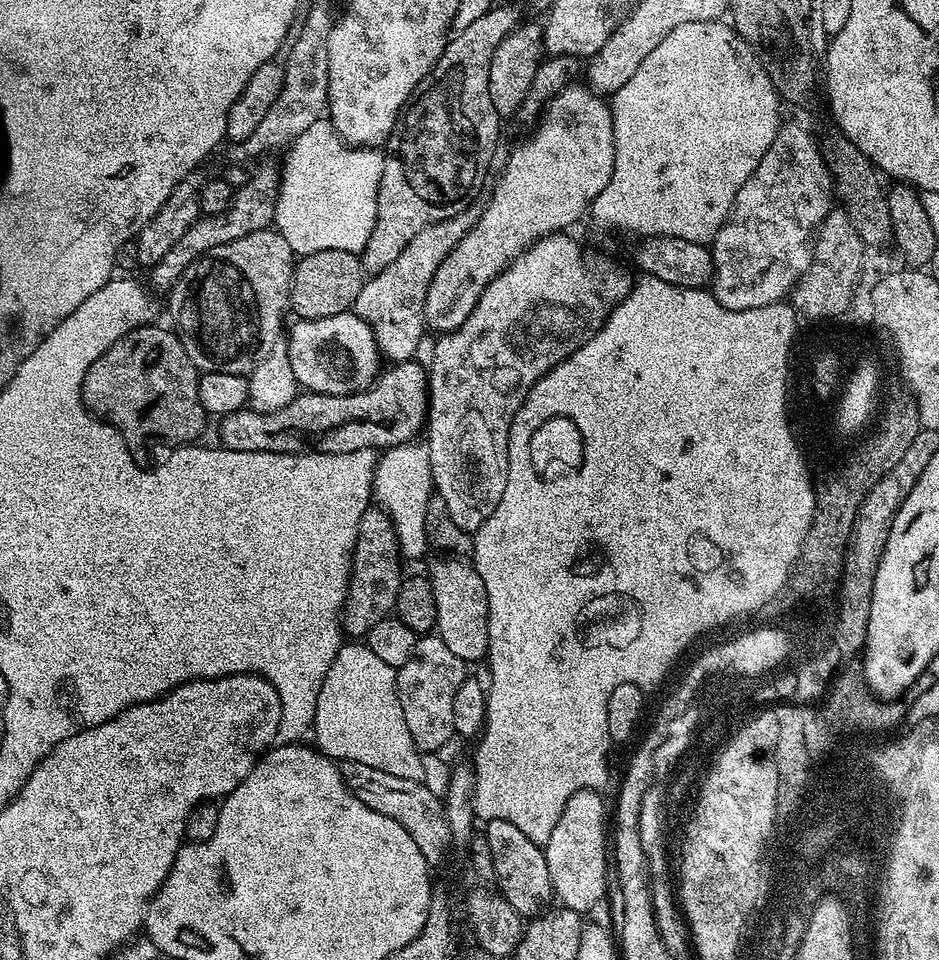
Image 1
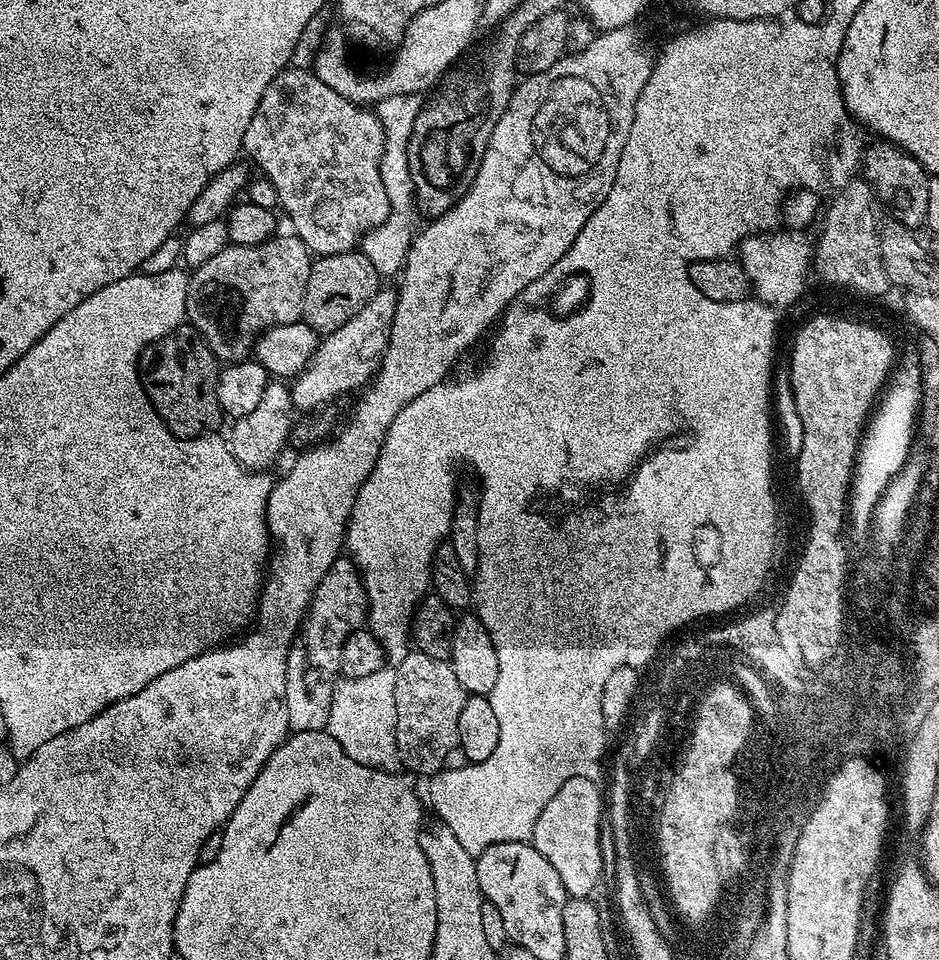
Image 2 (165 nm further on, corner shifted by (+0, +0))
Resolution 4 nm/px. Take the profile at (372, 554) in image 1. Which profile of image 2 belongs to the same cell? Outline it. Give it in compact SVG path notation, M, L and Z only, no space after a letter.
M341 554L330 566L312 596L306 617L308 637L302 641L313 669L335 673L340 667L346 640L365 627L368 619L368 589L364 587L363 575L355 561Z

